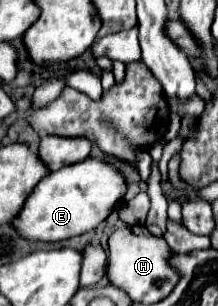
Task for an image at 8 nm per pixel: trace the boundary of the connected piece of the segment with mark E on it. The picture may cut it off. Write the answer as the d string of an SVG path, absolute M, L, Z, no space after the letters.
M86 158L72 166L50 172L28 196L22 214L16 218L16 230L30 240L60 242L98 228L126 194L124 176L102 158Z

